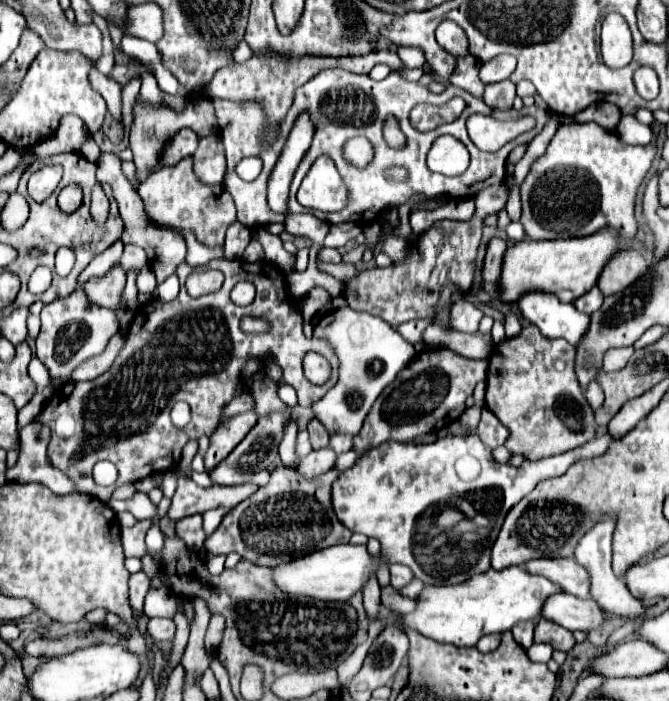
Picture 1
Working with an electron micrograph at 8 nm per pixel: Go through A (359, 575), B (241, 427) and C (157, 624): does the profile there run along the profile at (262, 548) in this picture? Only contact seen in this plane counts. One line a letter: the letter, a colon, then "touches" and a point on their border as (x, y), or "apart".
A: touches (309, 552)
B: apart
C: apart

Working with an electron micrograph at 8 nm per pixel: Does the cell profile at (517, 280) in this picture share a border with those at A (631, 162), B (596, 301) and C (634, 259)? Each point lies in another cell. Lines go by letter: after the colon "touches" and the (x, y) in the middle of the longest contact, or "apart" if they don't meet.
A: touches (582, 236)
B: touches (584, 293)
C: touches (608, 260)

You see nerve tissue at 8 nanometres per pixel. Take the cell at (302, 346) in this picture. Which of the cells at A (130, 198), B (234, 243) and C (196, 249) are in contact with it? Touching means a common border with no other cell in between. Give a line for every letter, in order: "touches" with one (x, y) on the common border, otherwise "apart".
A: touches (178, 265)
B: touches (232, 258)
C: touches (213, 260)

